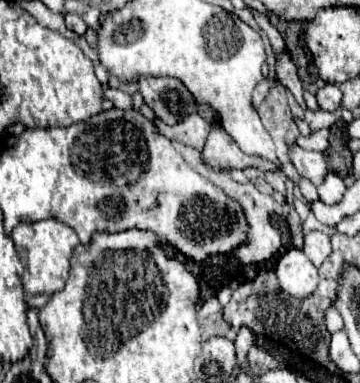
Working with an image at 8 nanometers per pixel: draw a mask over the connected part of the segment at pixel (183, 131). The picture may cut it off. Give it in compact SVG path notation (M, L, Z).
M200 113L188 115L184 121L176 123L174 127L170 127L170 125L166 125L166 123L162 123L162 121L156 119L156 127L158 127L158 131L164 137L168 137L172 141L186 143L186 145L190 145L190 147L194 147L198 151L204 149L208 133L212 131L212 123L204 121L204 117L200 117Z

